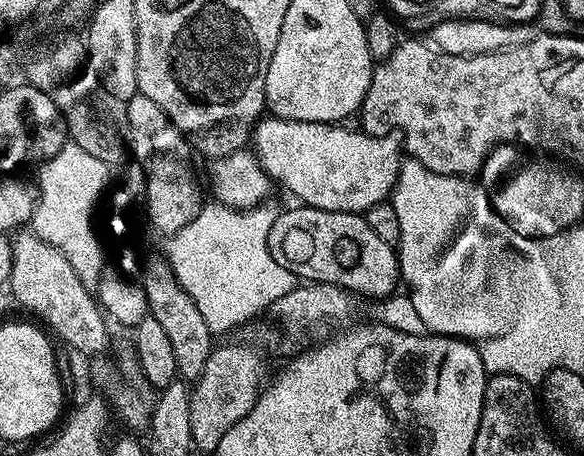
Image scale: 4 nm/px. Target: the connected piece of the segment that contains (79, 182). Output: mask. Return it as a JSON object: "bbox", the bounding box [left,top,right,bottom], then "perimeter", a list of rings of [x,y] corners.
{"bbox":[31,144,110,290],"perimeter":[[[66,144],[58,155],[39,166],[38,196],[36,210],[32,212],[31,232],[38,235],[46,243],[58,247],[66,259],[70,259],[70,267],[74,267],[74,275],[82,279],[88,289],[95,290],[106,266],[104,249],[100,246],[100,237],[96,234],[96,204],[108,185],[110,167],[102,163],[94,155],[89,155],[83,147]]]}

